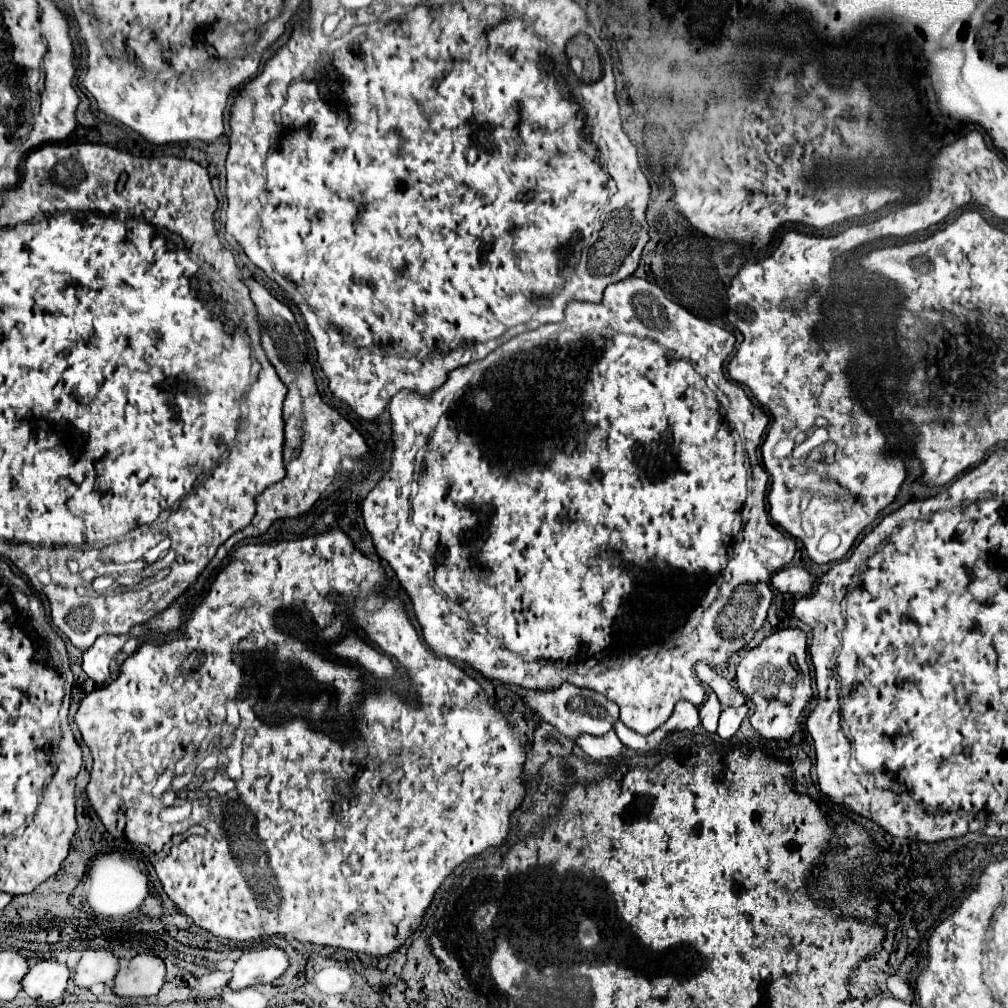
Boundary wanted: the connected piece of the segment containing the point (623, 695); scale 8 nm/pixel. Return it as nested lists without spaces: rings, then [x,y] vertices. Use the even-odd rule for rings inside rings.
[[[629,276],[629,278],[625,278],[625,280],[617,282],[617,284],[607,286],[601,304],[569,302],[567,308],[565,308],[565,320],[561,322],[561,324],[543,324],[539,326],[537,330],[531,330],[531,332],[527,332],[527,334],[529,334],[529,336],[547,336],[547,344],[543,344],[543,348],[537,348],[537,350],[535,350],[535,356],[531,356],[531,360],[527,360],[527,368],[523,368],[523,360],[517,362],[517,358],[519,358],[519,354],[517,354],[517,352],[519,352],[519,338],[521,338],[521,348],[523,348],[523,334],[519,334],[519,336],[511,338],[507,344],[501,346],[501,354],[499,354],[499,348],[497,348],[495,352],[491,352],[491,354],[485,356],[483,360],[477,360],[477,362],[471,362],[471,364],[467,364],[467,366],[455,368],[455,370],[447,376],[447,382],[445,382],[441,388],[437,388],[435,392],[427,394],[427,396],[423,396],[423,394],[419,394],[419,392],[413,392],[413,390],[401,390],[401,392],[397,392],[397,394],[393,396],[393,400],[389,402],[389,412],[391,412],[391,420],[393,420],[395,454],[393,454],[389,472],[379,480],[379,484],[367,494],[367,498],[365,498],[363,504],[361,504],[361,514],[363,514],[363,520],[365,520],[365,528],[369,530],[369,534],[371,534],[371,538],[373,538],[377,556],[379,556],[379,558],[389,556],[389,558],[383,558],[383,560],[387,560],[387,562],[391,564],[391,568],[395,570],[395,574],[397,574],[401,586],[403,586],[405,592],[409,594],[409,598],[411,598],[411,602],[413,602],[413,606],[415,606],[415,616],[417,616],[417,620],[419,620],[419,624],[421,624],[421,628],[423,628],[423,638],[425,638],[425,642],[429,644],[429,648],[431,648],[437,656],[465,662],[465,664],[473,666],[475,670],[479,670],[487,680],[499,680],[499,682],[503,682],[503,684],[513,684],[513,686],[521,686],[521,688],[527,688],[527,690],[547,690],[547,688],[549,688],[549,690],[555,690],[555,688],[559,688],[559,684],[563,684],[563,682],[569,682],[569,684],[575,684],[575,686],[581,686],[581,688],[593,688],[593,690],[605,694],[609,700],[613,700],[613,702],[619,704],[619,708],[621,708],[621,722],[623,722],[627,728],[631,728],[631,730],[635,730],[635,732],[639,732],[639,734],[651,734],[651,732],[657,730],[663,722],[667,722],[667,718],[671,716],[671,712],[673,712],[673,708],[675,708],[675,704],[677,704],[679,700],[689,700],[689,702],[695,704],[695,706],[701,706],[701,704],[703,704],[703,700],[705,700],[705,688],[703,688],[703,684],[699,684],[699,680],[697,680],[697,676],[695,676],[695,664],[697,664],[699,660],[703,660],[703,662],[707,662],[709,666],[721,666],[721,664],[725,664],[735,652],[739,652],[743,646],[747,646],[747,644],[753,640],[755,632],[763,626],[763,622],[765,622],[765,618],[767,618],[769,602],[773,600],[773,594],[771,594],[773,590],[771,590],[769,580],[771,580],[771,576],[773,576],[777,570],[781,570],[783,566],[787,566],[787,564],[793,560],[793,556],[795,556],[795,540],[793,540],[791,536],[783,534],[781,530],[777,530],[777,528],[767,520],[767,514],[765,514],[763,494],[765,494],[765,484],[767,484],[769,474],[759,466],[757,448],[759,448],[759,444],[761,444],[761,436],[763,436],[763,432],[765,432],[765,428],[767,428],[767,424],[769,424],[769,418],[767,418],[767,414],[765,414],[761,408],[753,406],[753,402],[749,400],[749,396],[745,394],[745,390],[743,390],[737,382],[727,380],[725,374],[723,374],[723,362],[725,362],[725,358],[727,358],[727,356],[733,352],[733,348],[735,348],[735,336],[733,336],[731,332],[727,332],[727,330],[723,330],[723,328],[719,328],[719,326],[707,322],[707,320],[701,320],[701,318],[693,316],[693,314],[687,312],[683,306],[671,302],[671,300],[663,294],[663,290],[661,290],[659,286],[655,286],[655,284],[651,284],[651,282],[643,280],[643,278]],[[601,314],[609,314],[609,316],[607,316],[607,318],[609,318],[607,322],[609,322],[609,326],[611,326],[611,332],[607,332],[607,330],[597,332],[597,330],[601,330]],[[633,320],[635,320],[635,326],[633,326],[635,330],[633,330],[633,334],[623,334],[621,328],[625,326],[625,322],[633,322]],[[566,323],[569,324],[569,326],[571,326],[571,324],[573,324],[573,326],[581,326],[583,332],[569,332],[571,328],[567,328]],[[661,346],[665,346],[667,350],[671,350],[675,358],[683,358],[683,360],[671,358]],[[661,442],[667,444],[667,448],[665,448],[665,452],[663,452],[661,456],[651,456],[651,452],[645,452],[645,448],[663,448]],[[419,448],[425,448],[425,452],[423,452],[421,462],[415,462],[415,454],[417,454]],[[649,460],[655,462],[653,468],[649,466]],[[711,588],[715,588],[715,600],[711,600],[711,604],[709,604],[707,596],[709,596]]]

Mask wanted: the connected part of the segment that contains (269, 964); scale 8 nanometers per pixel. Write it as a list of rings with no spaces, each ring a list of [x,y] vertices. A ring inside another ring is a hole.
[[[279,948],[251,950],[235,962],[231,970],[231,980],[227,986],[231,990],[241,990],[247,986],[273,982],[287,970],[287,966],[289,966],[289,960],[285,952]]]

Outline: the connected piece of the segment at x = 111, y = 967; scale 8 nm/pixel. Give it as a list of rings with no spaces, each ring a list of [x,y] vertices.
[[[85,950],[75,972],[73,982],[81,988],[89,988],[93,984],[109,984],[117,972],[117,958],[107,950]]]

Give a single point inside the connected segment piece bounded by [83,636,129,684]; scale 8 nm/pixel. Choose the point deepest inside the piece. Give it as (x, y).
(96, 660)

